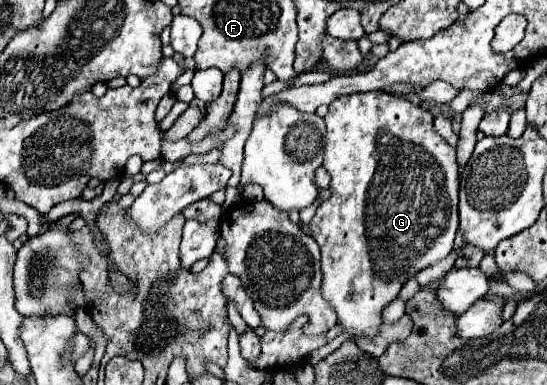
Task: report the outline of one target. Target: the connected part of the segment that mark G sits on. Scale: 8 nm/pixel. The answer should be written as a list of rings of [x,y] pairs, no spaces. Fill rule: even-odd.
[[[359,92],[359,94],[349,94],[349,96],[341,96],[337,100],[331,102],[329,112],[325,116],[325,124],[327,124],[327,134],[325,134],[325,158],[323,158],[323,168],[329,172],[331,176],[331,198],[325,200],[319,208],[317,214],[311,218],[309,228],[311,228],[311,236],[315,238],[315,242],[321,248],[321,272],[323,272],[323,282],[321,282],[321,294],[325,296],[325,300],[331,304],[331,308],[337,314],[337,324],[343,326],[341,332],[349,334],[349,340],[355,340],[359,336],[365,338],[375,338],[381,324],[383,324],[383,308],[393,302],[403,284],[417,276],[417,272],[421,272],[423,268],[443,260],[451,250],[453,250],[453,240],[459,228],[459,216],[457,216],[457,190],[459,190],[459,166],[457,166],[457,156],[455,156],[455,148],[449,146],[435,130],[433,130],[433,114],[413,102],[409,102],[405,96],[395,96],[389,92]]]

